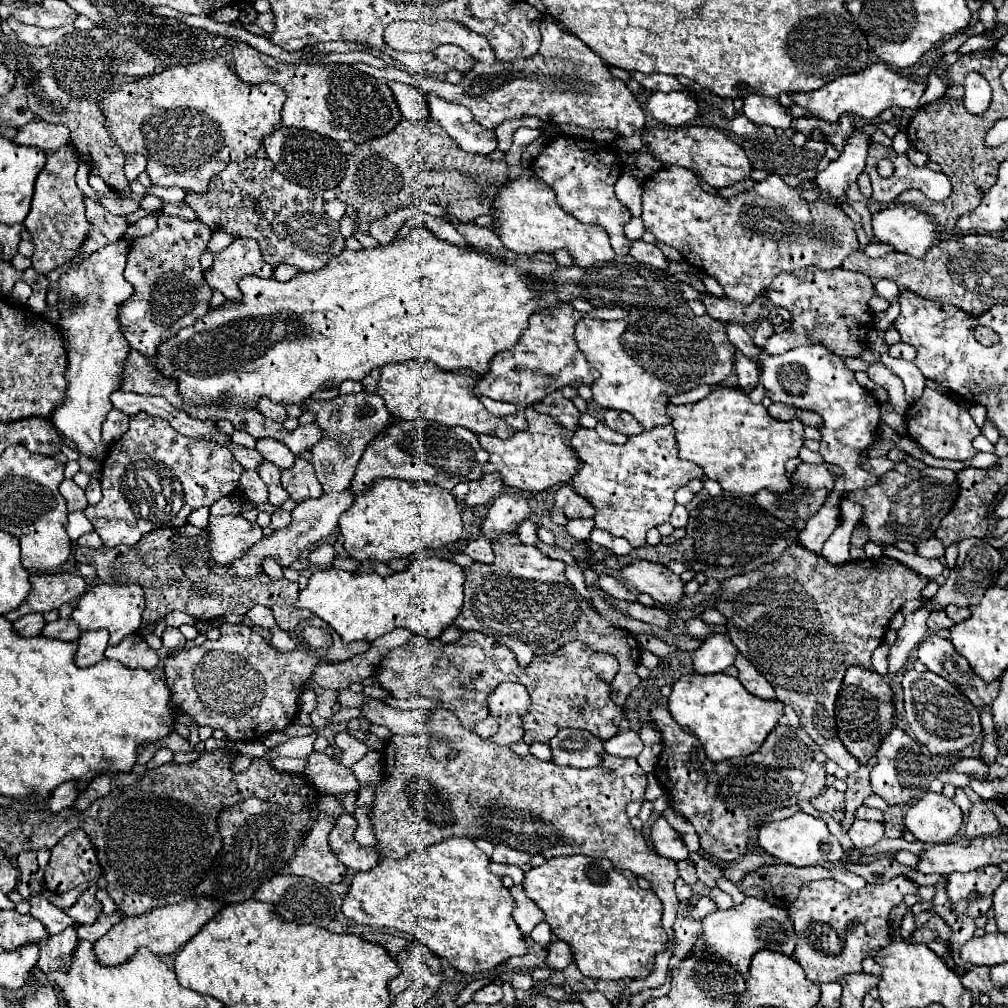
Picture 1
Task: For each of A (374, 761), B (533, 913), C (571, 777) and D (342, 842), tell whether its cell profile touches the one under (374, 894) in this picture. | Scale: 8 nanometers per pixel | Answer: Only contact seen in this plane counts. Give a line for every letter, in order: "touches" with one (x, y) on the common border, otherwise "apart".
A: apart
B: touches (512, 916)
C: touches (428, 846)
D: touches (367, 870)

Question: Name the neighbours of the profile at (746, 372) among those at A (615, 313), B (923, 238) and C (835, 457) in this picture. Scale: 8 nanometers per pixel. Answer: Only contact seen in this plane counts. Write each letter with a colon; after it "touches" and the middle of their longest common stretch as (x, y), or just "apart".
A: apart
B: apart
C: touches (759, 371)

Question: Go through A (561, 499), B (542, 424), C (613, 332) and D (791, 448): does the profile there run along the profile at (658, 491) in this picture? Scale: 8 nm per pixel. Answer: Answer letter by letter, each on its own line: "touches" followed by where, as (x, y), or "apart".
A: touches (583, 498)
B: touches (577, 456)
C: touches (657, 426)
D: touches (685, 459)

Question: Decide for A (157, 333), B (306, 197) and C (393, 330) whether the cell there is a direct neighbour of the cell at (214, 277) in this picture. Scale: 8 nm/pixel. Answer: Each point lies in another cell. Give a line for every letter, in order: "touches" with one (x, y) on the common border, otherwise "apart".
A: touches (207, 282)
B: touches (259, 248)
C: touches (240, 288)

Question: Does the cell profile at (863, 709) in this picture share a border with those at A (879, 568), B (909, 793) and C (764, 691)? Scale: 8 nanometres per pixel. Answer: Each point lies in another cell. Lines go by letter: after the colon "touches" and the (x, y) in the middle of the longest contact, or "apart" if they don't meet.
A: touches (835, 715)
B: touches (884, 738)
C: apart

